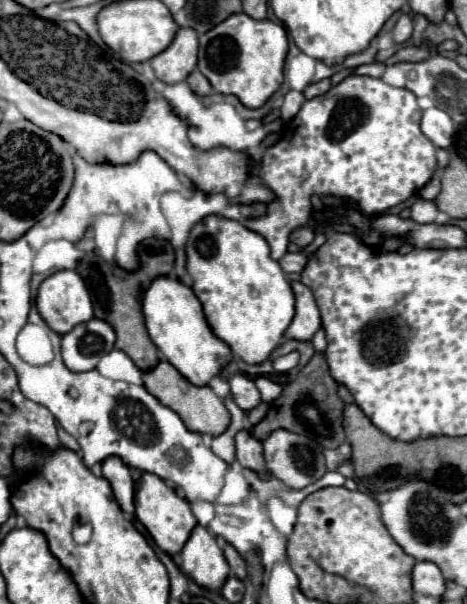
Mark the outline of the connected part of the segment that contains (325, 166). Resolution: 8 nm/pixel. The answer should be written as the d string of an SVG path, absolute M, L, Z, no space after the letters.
M346 77L340 87L332 87L332 95L320 95L304 101L292 121L286 123L282 139L268 147L262 159L262 181L276 193L276 201L268 205L268 213L260 219L248 219L246 227L260 233L270 245L270 257L280 259L286 253L286 237L302 225L314 227L310 195L336 195L354 201L366 215L380 215L390 207L416 195L436 173L436 149L420 131L422 111L438 107L428 95L416 97L408 89L398 89L374 77Z

